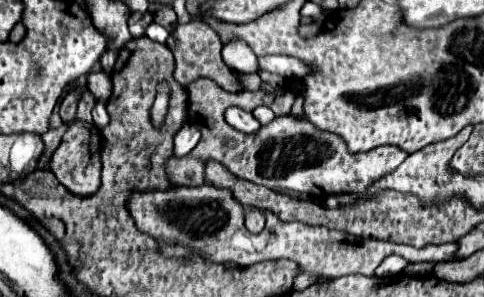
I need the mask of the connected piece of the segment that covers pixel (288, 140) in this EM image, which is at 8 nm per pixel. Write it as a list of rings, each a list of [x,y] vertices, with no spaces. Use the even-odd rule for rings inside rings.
[[[200,78],[194,80],[192,90],[188,90],[192,102],[190,112],[192,112],[192,126],[196,124],[196,128],[202,132],[202,138],[190,154],[182,158],[172,156],[166,161],[168,180],[176,186],[200,186],[206,162],[216,160],[224,164],[234,176],[240,176],[254,184],[262,184],[266,188],[296,190],[322,198],[322,194],[364,192],[372,182],[386,176],[388,172],[394,172],[408,158],[408,152],[396,146],[380,146],[368,152],[350,154],[340,136],[320,132],[308,120],[296,120],[287,114],[296,96],[285,89],[285,79],[282,80],[284,86],[271,94],[249,91],[224,92],[224,88],[220,88],[214,80],[200,80]],[[260,105],[271,108],[277,115],[268,126],[262,126],[252,136],[228,128],[224,120],[226,108],[238,106],[251,112]]]

